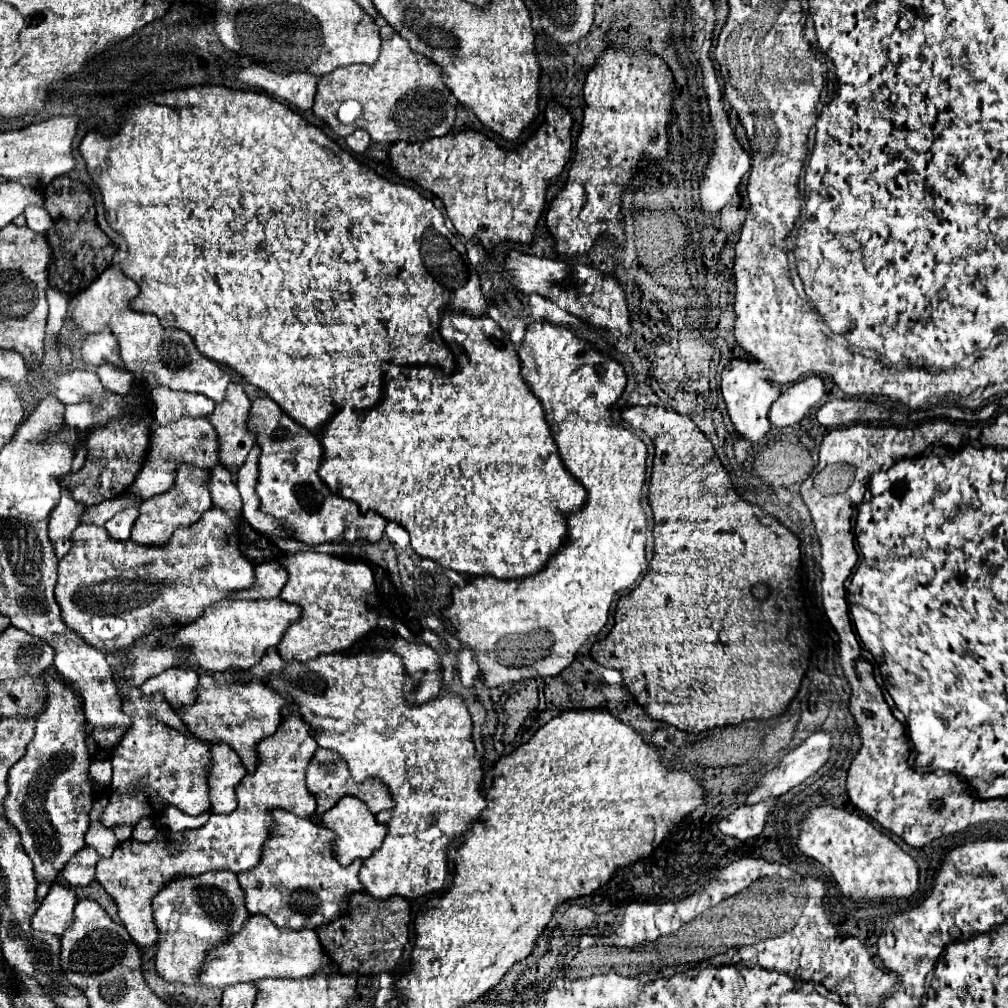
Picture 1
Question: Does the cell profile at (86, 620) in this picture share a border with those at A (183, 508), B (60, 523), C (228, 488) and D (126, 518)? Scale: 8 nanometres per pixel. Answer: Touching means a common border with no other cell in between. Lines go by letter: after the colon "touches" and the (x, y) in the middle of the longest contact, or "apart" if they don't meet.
A: touches (173, 532)
B: touches (71, 541)
C: touches (226, 514)
D: touches (112, 537)

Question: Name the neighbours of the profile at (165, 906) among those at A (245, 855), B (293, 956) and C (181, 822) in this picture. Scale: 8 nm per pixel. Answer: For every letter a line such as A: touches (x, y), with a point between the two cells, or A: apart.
A: touches (172, 881)
B: touches (216, 947)
C: apart

